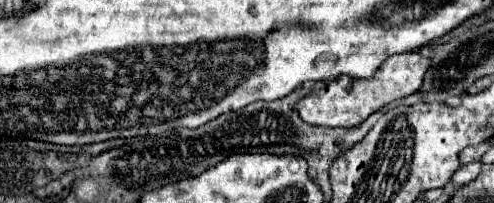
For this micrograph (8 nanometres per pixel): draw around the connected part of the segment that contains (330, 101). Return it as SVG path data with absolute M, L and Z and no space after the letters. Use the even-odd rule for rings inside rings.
M419 52L395 54L395 56L387 58L387 62L383 62L383 66L379 68L379 72L373 78L357 80L351 76L339 76L333 82L329 82L325 88L315 90L315 92L307 94L303 100L299 100L297 110L299 110L301 118L313 126L333 126L333 128L335 126L341 126L341 128L359 126L373 112L381 110L389 102L415 94L423 84L429 64L431 64L431 60L421 56Z

